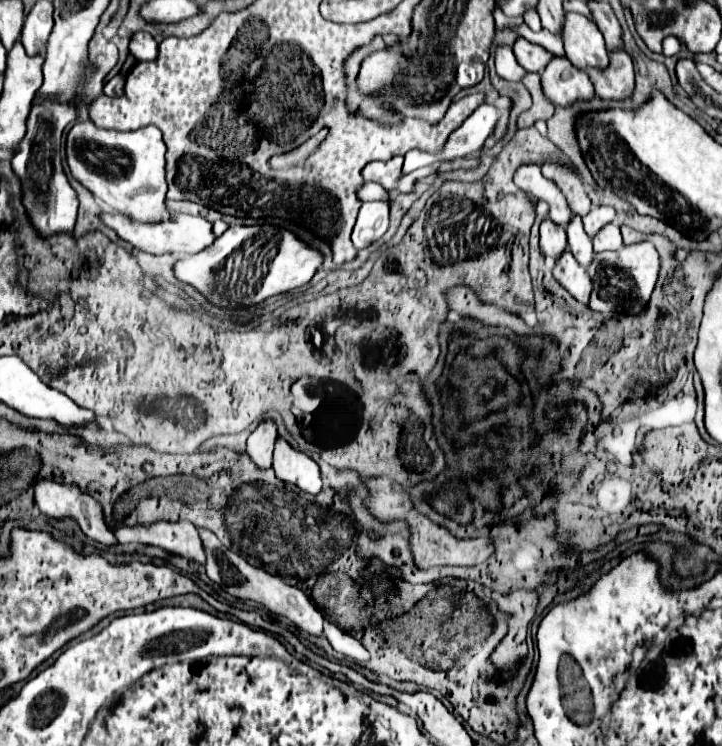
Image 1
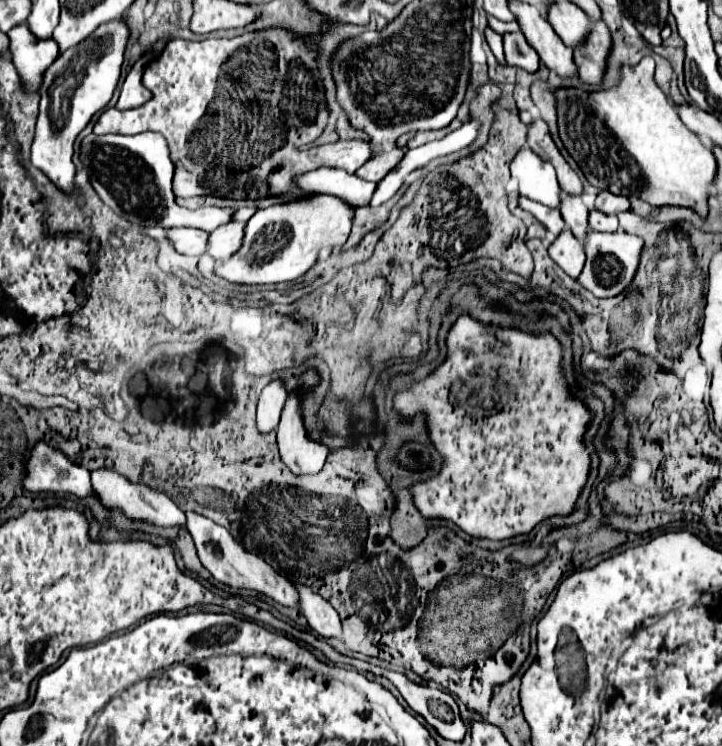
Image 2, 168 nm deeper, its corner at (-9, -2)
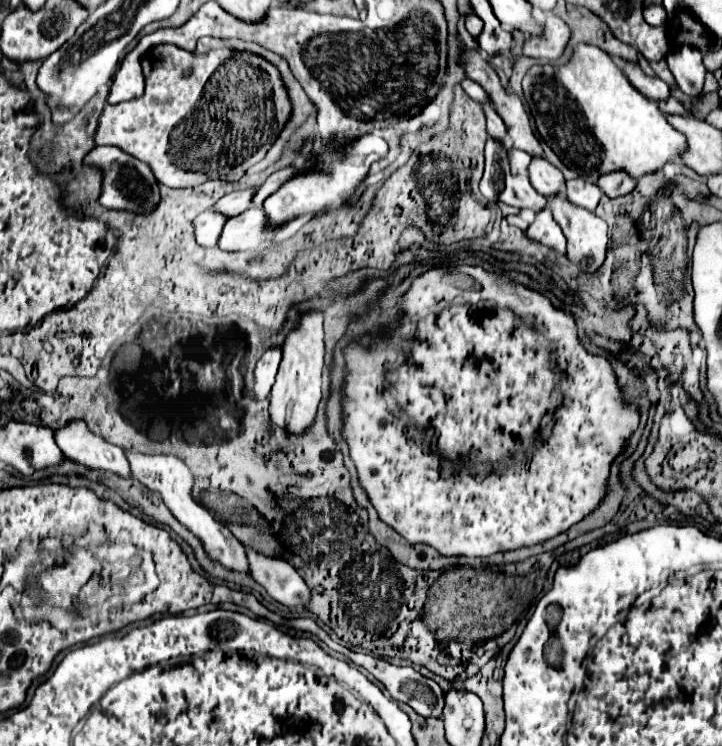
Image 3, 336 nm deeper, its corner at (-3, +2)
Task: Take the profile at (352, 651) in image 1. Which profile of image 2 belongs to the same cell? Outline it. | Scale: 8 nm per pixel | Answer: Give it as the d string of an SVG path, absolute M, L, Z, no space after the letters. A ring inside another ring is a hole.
M292 581L292 585L298 591L298 609L306 617L308 625L320 637L342 637L342 625L336 609L306 585L300 585L296 581Z

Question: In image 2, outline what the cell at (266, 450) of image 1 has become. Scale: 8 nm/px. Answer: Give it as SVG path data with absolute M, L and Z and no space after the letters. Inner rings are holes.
M272 379L258 397L258 431L268 433L278 427L284 401L286 401L284 381Z

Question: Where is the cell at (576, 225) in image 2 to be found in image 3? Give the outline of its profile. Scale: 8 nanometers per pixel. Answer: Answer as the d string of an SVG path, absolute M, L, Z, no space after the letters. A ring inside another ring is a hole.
M534 157L528 171L530 171L530 183L544 197L554 197L556 193L564 195L564 177L552 163Z

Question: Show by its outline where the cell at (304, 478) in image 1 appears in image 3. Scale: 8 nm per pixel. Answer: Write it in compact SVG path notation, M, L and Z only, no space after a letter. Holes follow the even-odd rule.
M322 313L302 315L302 323L296 331L286 335L282 347L282 363L276 375L276 383L270 395L272 423L288 435L304 435L316 421L318 403L322 401L322 369L324 369L324 329Z

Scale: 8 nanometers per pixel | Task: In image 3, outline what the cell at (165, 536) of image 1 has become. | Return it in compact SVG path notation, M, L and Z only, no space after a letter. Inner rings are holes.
M72 421L72 425L68 423L54 435L58 447L70 461L94 471L116 473L122 479L132 479L132 471L128 459L124 457L124 451L90 433L84 421Z

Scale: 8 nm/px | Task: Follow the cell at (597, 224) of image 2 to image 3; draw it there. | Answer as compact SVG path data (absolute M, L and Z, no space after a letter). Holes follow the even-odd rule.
M580 177L566 181L566 195L568 195L568 201L572 201L574 205L580 205L588 211L596 211L598 203L602 199L600 189L596 185L586 185Z

